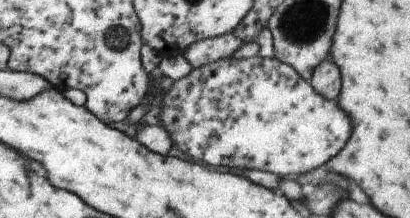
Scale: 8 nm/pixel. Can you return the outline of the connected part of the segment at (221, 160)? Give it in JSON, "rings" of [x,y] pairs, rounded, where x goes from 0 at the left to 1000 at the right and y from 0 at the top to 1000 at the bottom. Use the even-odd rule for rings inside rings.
{"rings":[[[544,266],[473,312],[454,353],[407,385],[388,463],[388,573],[405,601],[410,647],[459,729],[512,766],[629,775],[678,817],[717,817],[810,734],[854,619],[854,555],[824,477],[773,436],[712,307],[671,266]]]}

